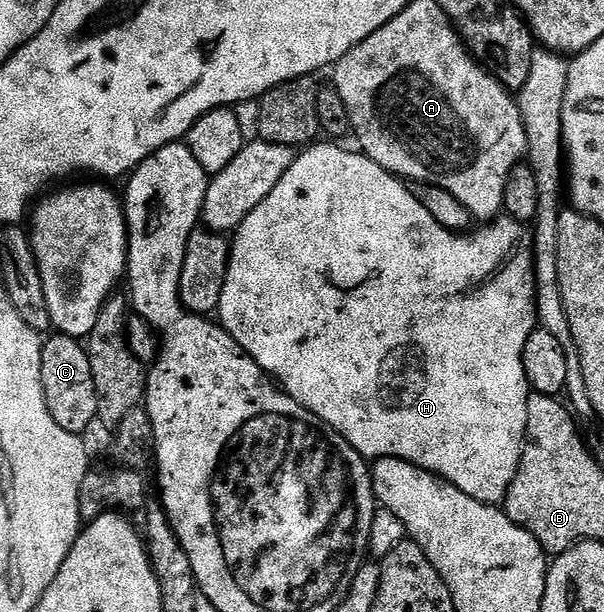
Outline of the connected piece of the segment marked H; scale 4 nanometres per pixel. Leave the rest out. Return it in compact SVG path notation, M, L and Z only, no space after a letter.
M313 143L303 151L297 152L290 171L286 171L286 175L282 175L282 179L278 179L278 187L274 187L274 191L270 191L270 195L266 195L266 199L262 199L262 203L258 203L258 207L254 207L254 211L250 211L250 215L246 215L244 222L234 230L234 236L230 241L232 254L228 260L226 283L222 287L222 299L218 310L218 323L234 339L234 343L238 343L238 347L242 347L246 356L254 359L254 363L258 363L258 367L262 367L262 371L267 373L285 393L289 393L299 405L306 407L306 411L310 411L315 417L322 419L322 423L326 423L338 435L342 435L342 439L346 439L346 443L350 443L350 447L354 447L354 451L361 453L364 458L393 457L409 461L450 483L454 483L454 487L458 487L458 491L466 491L466 495L470 495L470 499L478 499L487 505L499 506L508 493L510 483L520 466L520 456L524 450L524 432L528 422L526 407L530 396L530 386L526 379L526 371L522 367L522 351L526 347L526 339L530 339L530 335L538 327L536 280L532 266L532 229L523 221L515 221L513 217L501 215L469 232L452 233L446 227L442 227L442 223L438 223L438 219L434 219L434 215L430 215L430 211L426 211L426 207L422 207L422 203L418 203L418 199L414 199L411 188L401 178L395 177L393 173L386 171L378 163L365 157L363 152L351 153L348 149L339 149L336 146L339 144L336 143L320 144Z

